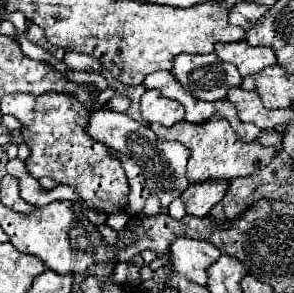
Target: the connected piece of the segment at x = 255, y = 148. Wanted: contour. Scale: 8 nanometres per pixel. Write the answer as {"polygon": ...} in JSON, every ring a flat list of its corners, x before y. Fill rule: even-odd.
{"polygon":[[213,115,211,119,207,119,207,123,179,121,173,127,163,127,159,123,151,123,149,127,159,139,179,141,191,149,187,177,193,183,211,181,211,179,235,179,235,177,251,175,251,173,267,167,273,161,273,157,277,155,275,147,263,147,259,141,241,141,235,135,233,127,227,123,227,119,223,119,221,115]]}

